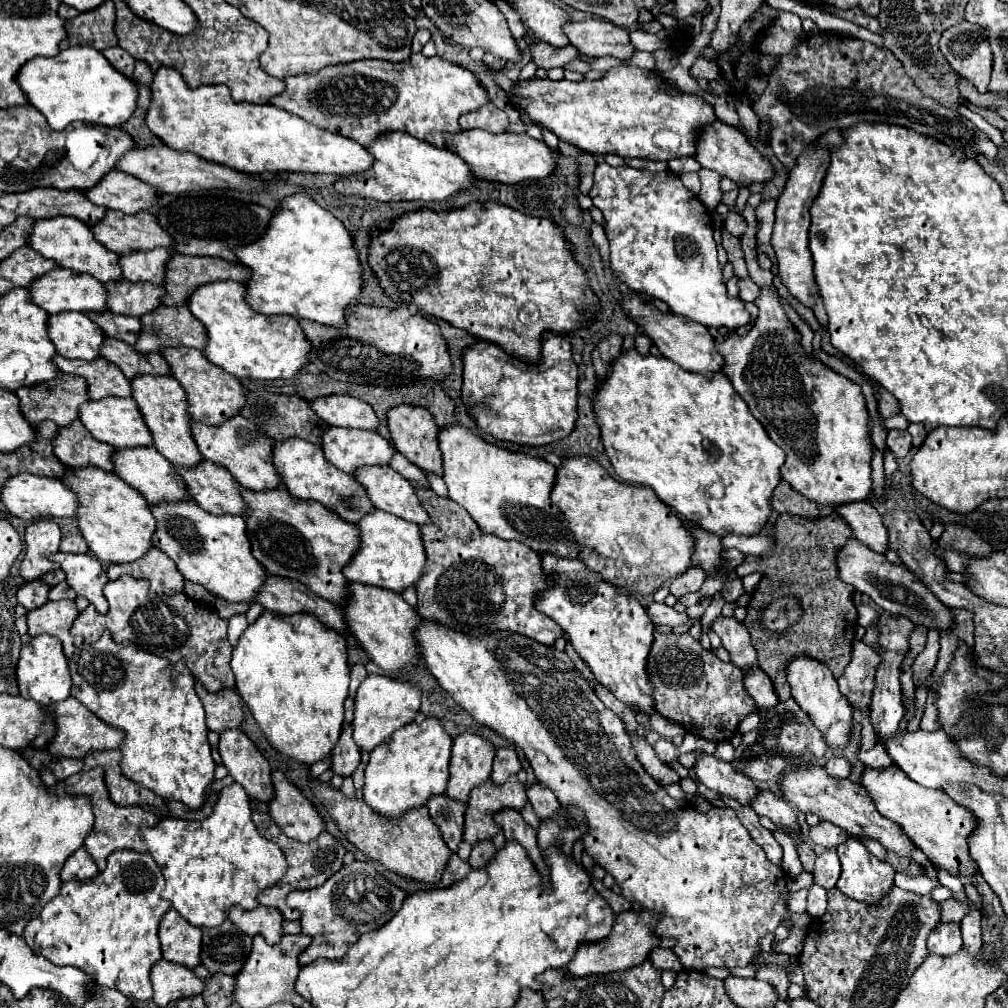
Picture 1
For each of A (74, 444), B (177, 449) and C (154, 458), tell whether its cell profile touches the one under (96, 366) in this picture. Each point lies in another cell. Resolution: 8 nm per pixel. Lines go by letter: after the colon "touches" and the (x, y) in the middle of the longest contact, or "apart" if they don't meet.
A: apart
B: touches (130, 388)
C: apart

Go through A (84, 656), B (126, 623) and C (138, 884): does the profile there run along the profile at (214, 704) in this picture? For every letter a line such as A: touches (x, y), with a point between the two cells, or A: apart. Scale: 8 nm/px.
A: touches (202, 705)
B: touches (213, 691)
C: apart

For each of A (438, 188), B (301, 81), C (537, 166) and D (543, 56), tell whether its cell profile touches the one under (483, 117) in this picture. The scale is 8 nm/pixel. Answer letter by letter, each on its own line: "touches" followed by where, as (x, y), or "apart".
A: apart
B: touches (467, 112)
C: touches (485, 130)
D: apart

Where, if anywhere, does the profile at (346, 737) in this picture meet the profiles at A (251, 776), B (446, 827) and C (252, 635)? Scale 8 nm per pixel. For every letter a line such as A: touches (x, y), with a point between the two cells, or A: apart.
A: apart
B: apart
C: touches (338, 738)

